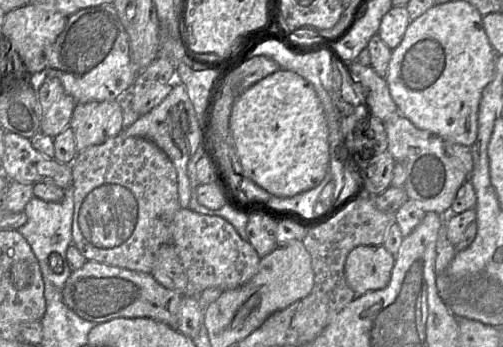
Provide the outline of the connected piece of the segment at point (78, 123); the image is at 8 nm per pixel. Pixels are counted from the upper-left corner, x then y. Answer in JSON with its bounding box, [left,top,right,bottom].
[69,100,124,153]

